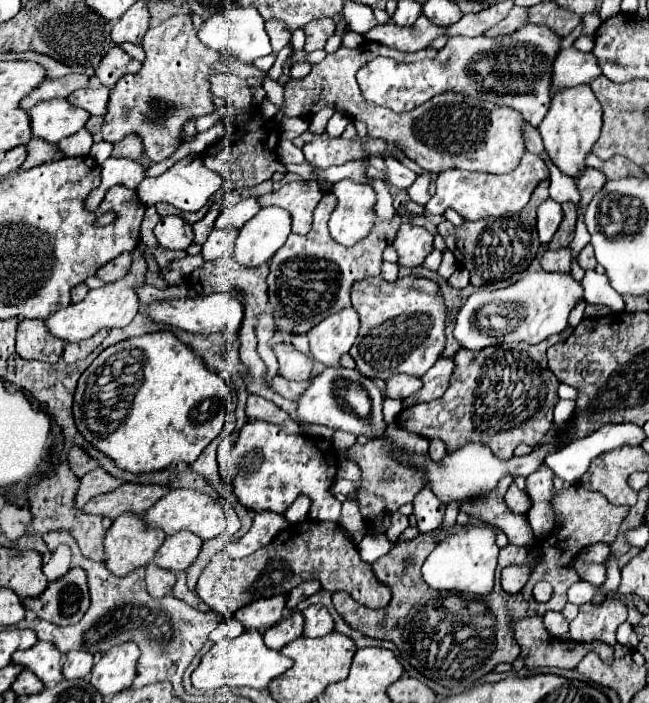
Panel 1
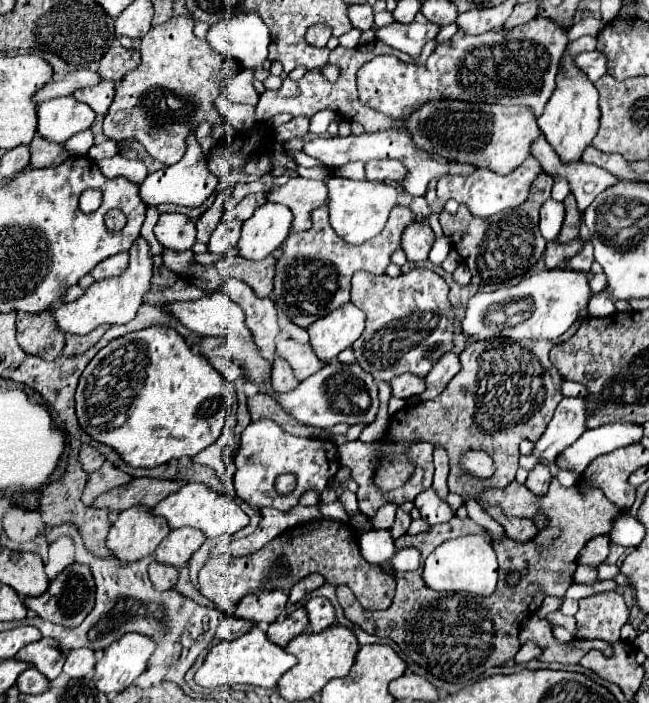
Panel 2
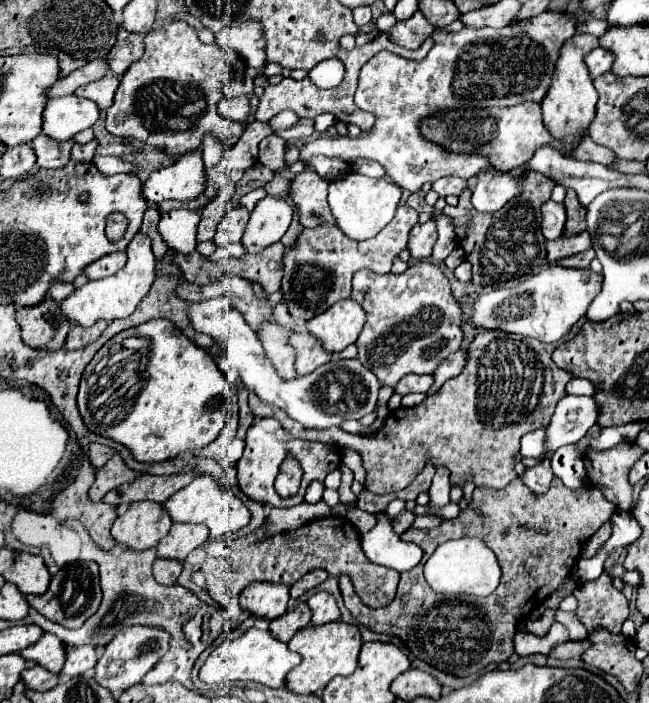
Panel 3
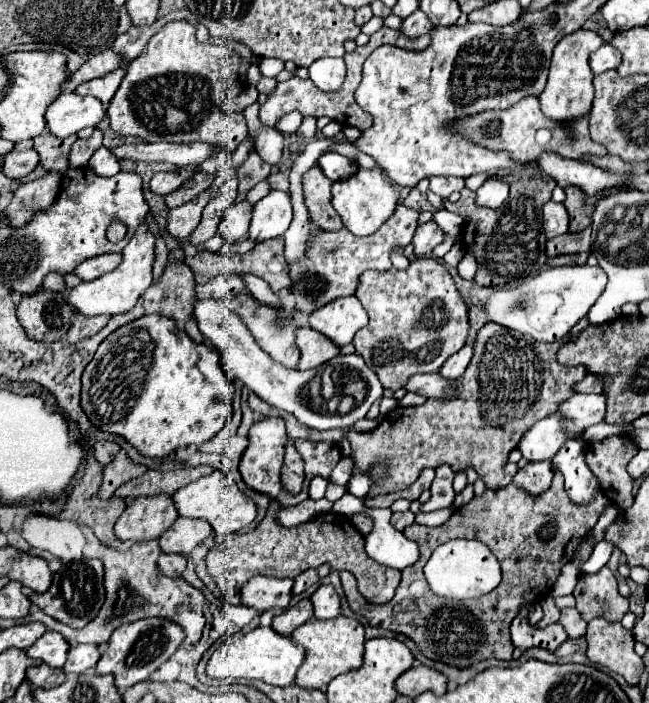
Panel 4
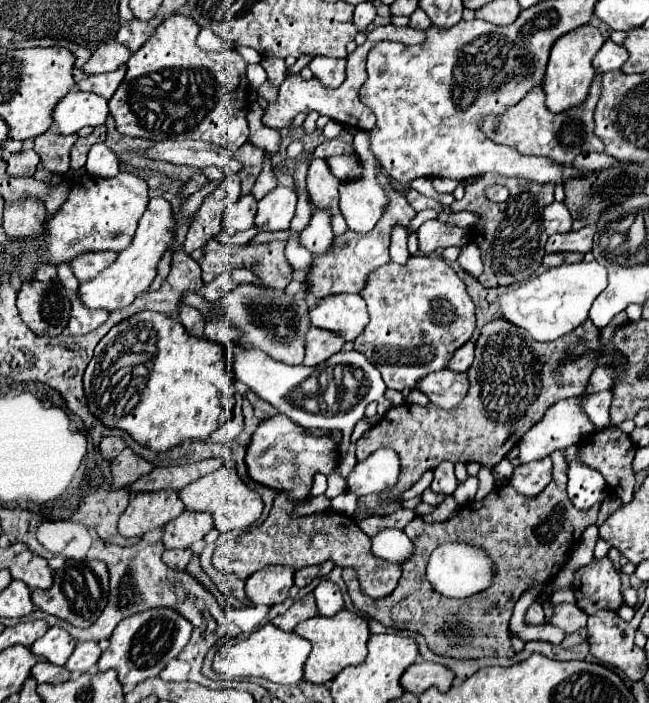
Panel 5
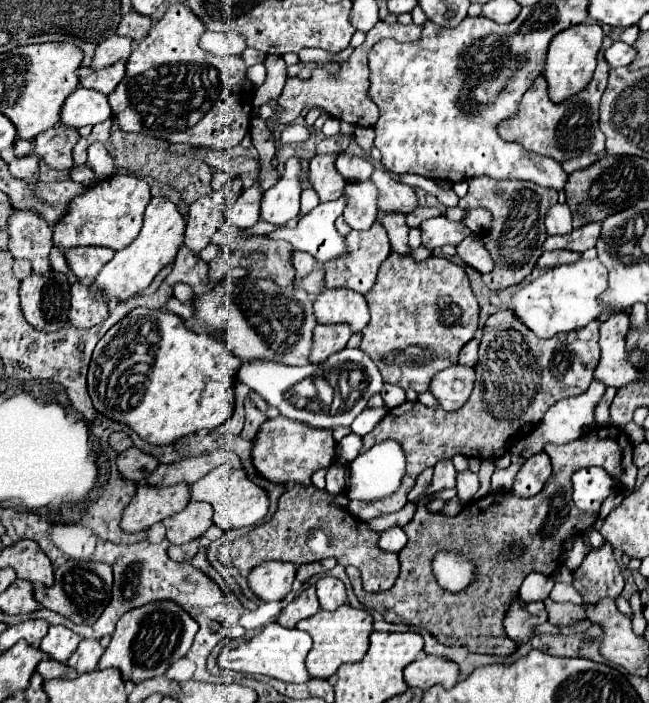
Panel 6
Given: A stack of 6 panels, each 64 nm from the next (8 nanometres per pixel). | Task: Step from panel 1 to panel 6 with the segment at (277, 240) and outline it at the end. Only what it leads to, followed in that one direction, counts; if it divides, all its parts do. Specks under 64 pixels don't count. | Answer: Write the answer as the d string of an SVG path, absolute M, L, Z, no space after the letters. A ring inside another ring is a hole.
M292 156L284 164L284 174L282 178L264 192L262 198L262 210L260 210L260 220L272 222L272 224L286 224L290 218L298 216L300 210L300 158Z

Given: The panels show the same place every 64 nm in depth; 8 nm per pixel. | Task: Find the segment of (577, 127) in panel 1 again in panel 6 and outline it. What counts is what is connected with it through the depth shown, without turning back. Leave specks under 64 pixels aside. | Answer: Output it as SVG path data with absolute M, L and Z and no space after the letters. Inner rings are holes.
M582 22L582 24L570 26L568 30L558 32L550 40L544 76L548 80L550 98L554 102L566 100L570 94L576 94L578 90L582 90L582 86L586 86L586 82L590 82L590 78L596 70L596 56L598 56L598 50L602 48L602 38L604 38L604 32L602 32L600 24Z

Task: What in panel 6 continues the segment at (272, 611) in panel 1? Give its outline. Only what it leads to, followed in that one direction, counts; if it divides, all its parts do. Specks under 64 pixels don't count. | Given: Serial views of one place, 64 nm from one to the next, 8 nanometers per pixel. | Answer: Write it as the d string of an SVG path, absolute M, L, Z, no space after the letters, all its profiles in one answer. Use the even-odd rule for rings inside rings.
M266 560L248 574L248 584L264 602L282 600L292 590L296 570L298 568L292 562Z

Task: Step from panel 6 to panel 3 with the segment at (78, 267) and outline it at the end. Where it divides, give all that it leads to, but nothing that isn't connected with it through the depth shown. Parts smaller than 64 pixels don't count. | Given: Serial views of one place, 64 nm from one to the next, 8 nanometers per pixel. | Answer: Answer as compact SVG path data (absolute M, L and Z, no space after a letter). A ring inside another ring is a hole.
M124 252L108 254L108 256L102 256L102 258L98 258L96 262L88 264L88 266L84 268L84 274L86 274L90 280L98 280L98 278L104 278L104 276L110 276L110 274L118 272L124 264L126 264L126 254L124 254Z

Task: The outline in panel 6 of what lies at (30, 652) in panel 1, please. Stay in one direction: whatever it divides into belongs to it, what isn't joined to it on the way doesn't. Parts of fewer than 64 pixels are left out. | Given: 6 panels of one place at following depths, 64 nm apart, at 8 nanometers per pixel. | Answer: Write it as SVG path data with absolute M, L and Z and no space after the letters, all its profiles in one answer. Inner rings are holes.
M50 626L48 634L40 642L40 650L44 650L48 656L52 656L58 662L66 662L78 648L80 640L82 638L66 626Z

